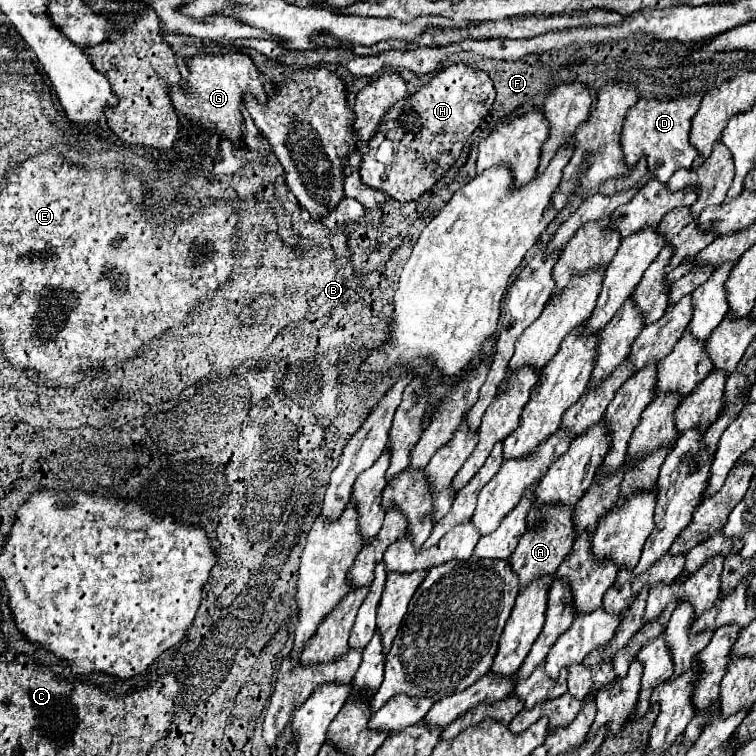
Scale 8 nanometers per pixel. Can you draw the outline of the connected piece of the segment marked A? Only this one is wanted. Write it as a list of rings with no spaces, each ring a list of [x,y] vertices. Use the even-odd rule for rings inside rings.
[[[557,506],[557,508],[547,508],[547,510],[543,512],[543,524],[541,524],[541,528],[537,528],[537,532],[527,532],[527,534],[521,536],[517,550],[513,552],[513,556],[511,556],[511,560],[509,560],[513,572],[519,576],[519,588],[529,586],[529,584],[537,582],[537,580],[543,578],[543,576],[553,578],[553,574],[557,572],[559,564],[561,564],[561,562],[565,560],[565,556],[569,554],[569,548],[573,546],[573,540],[575,540],[571,516],[573,516],[573,512],[571,512],[569,508],[565,508],[565,506],[563,506],[563,508],[561,508],[561,506]],[[557,516],[561,516],[561,518],[559,518],[559,522],[561,522],[561,528],[559,528],[561,534],[557,534]]]

